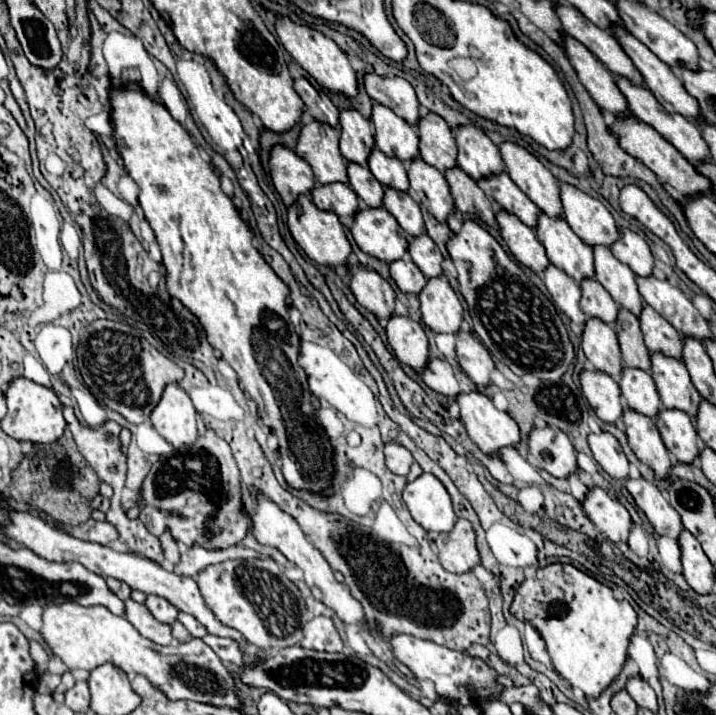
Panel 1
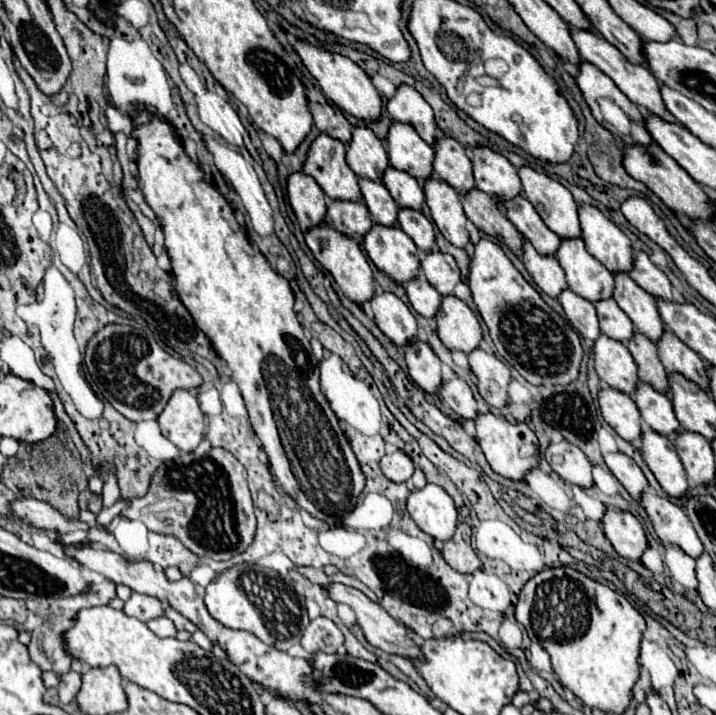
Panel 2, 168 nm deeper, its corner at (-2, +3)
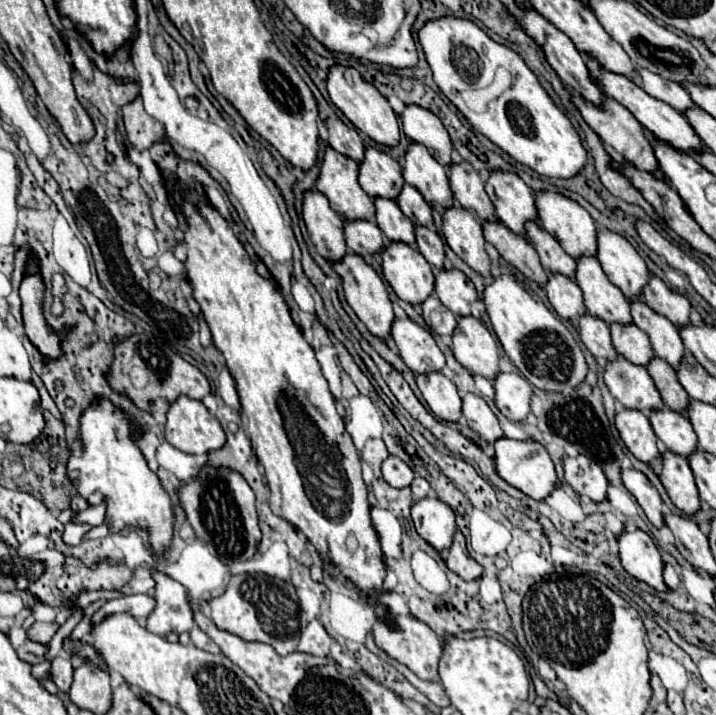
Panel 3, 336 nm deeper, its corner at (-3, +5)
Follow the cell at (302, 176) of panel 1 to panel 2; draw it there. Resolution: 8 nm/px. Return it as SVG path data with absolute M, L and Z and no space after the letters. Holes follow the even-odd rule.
M303 172L291 174L287 190L289 190L289 202L303 232L323 224L327 214L325 194L311 176L305 176Z

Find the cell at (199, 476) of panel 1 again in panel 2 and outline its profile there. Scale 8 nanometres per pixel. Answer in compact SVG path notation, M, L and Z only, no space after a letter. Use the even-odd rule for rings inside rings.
M211 448L205 460L189 466L165 462L141 500L119 500L111 508L101 510L97 514L97 526L105 528L117 516L141 520L153 532L173 534L197 556L221 562L245 552L255 538L255 514L247 488L247 472L243 464L223 448ZM167 504L173 514L167 514Z

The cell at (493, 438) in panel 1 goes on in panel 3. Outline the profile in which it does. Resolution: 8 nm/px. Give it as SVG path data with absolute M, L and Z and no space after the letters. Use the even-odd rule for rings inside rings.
M498 438L494 442L494 460L496 460L496 470L498 474L512 484L514 488L522 490L534 500L544 500L554 486L558 484L554 464L546 452L546 448L536 442L536 440L514 440L514 438Z

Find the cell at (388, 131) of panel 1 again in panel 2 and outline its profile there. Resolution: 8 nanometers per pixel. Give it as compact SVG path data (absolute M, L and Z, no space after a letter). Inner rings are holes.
M393 122L387 146L389 146L389 164L393 168L411 174L419 182L425 182L433 176L435 150L429 144L425 144L409 124Z

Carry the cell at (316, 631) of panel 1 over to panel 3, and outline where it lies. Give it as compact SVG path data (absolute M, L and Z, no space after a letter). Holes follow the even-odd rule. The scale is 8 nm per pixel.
M312 620L306 626L306 630L302 632L298 652L306 652L306 654L314 654L314 656L328 656L332 644L334 644L334 638L326 632L322 622Z

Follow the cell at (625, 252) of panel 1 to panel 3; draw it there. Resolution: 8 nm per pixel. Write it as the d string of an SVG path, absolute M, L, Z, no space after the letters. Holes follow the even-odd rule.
M650 274L650 282L644 286L642 296L652 310L666 316L674 326L690 322L690 302L682 294L672 292L658 276Z

